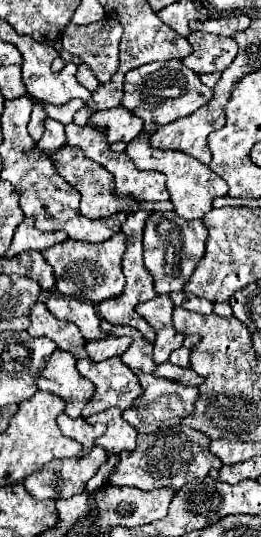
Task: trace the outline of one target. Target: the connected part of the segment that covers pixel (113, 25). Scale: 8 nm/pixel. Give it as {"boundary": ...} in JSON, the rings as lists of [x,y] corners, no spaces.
{"boundary":[[[104,16],[102,20],[76,26],[68,24],[62,34],[64,50],[82,58],[90,66],[98,82],[108,82],[118,68],[118,44],[122,38],[122,24],[116,18]]]}

